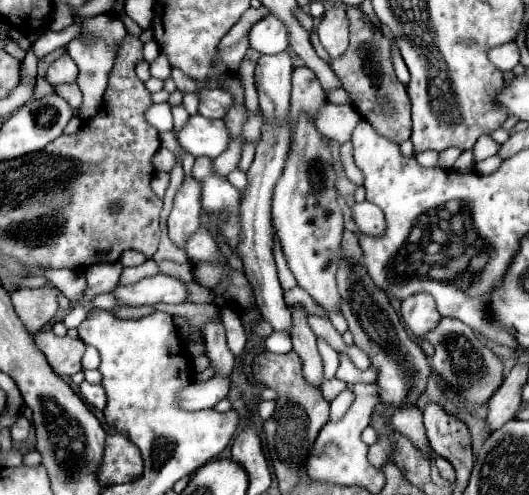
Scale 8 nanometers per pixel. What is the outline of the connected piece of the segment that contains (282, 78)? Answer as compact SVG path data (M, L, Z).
M287 52L273 54L273 56L259 56L255 66L255 88L259 92L259 104L261 114L265 118L261 140L257 144L255 160L247 172L247 186L241 192L241 206L239 206L239 244L235 246L235 252L243 260L243 272L247 280L253 286L255 302L259 312L275 330L291 332L291 312L289 306L283 300L283 290L277 278L277 268L273 260L273 226L271 226L271 194L275 188L275 182L279 180L279 174L283 170L283 162L287 158L289 150L289 96L291 96L291 58Z

